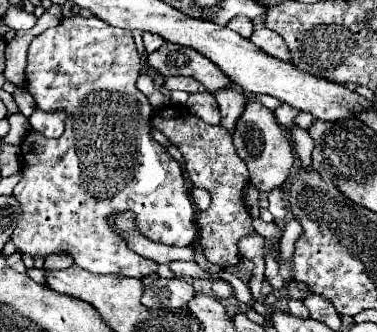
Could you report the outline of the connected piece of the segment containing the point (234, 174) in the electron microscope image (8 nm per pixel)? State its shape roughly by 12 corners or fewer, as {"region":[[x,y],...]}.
{"region":[[186,107],[152,123],[184,155],[192,187],[212,197],[198,215],[204,257],[240,261],[250,235],[248,167],[232,135]]}

